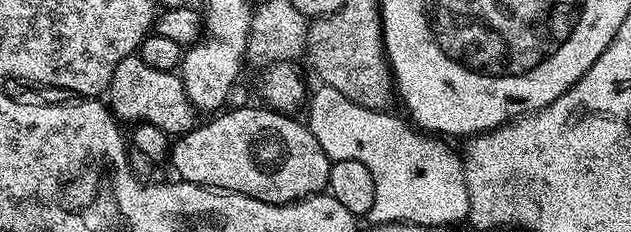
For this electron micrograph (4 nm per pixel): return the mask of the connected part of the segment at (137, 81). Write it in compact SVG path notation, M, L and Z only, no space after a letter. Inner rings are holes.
M139 54L122 57L122 61L118 61L118 69L114 69L114 77L106 92L106 103L117 120L125 124L149 123L157 126L165 136L168 134L168 137L185 135L198 123L198 112L192 106L192 98L182 85L179 74L176 71L154 69L146 65Z

